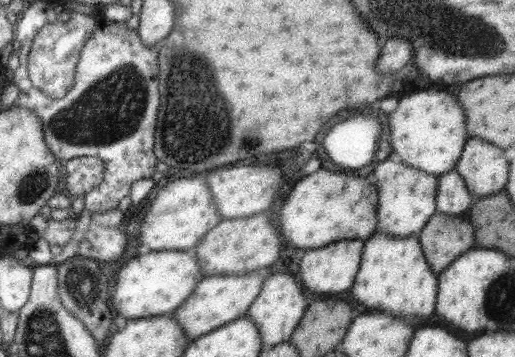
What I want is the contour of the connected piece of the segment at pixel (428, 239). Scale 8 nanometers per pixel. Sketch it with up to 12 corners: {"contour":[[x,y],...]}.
{"contour":[[435,213],[418,234],[438,274],[476,247],[475,227]]}

